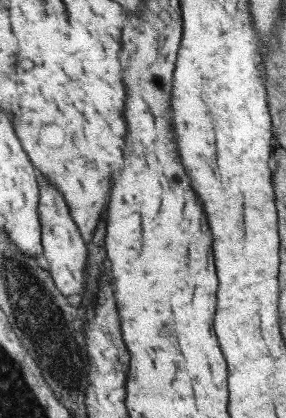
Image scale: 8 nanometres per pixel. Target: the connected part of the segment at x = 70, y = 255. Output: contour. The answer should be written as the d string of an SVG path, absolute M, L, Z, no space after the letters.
M48 181L38 188L38 205L36 213L40 222L40 245L43 265L49 271L52 281L60 295L72 299L78 304L78 298L84 289L86 246L81 239L75 223L71 220L62 194Z

